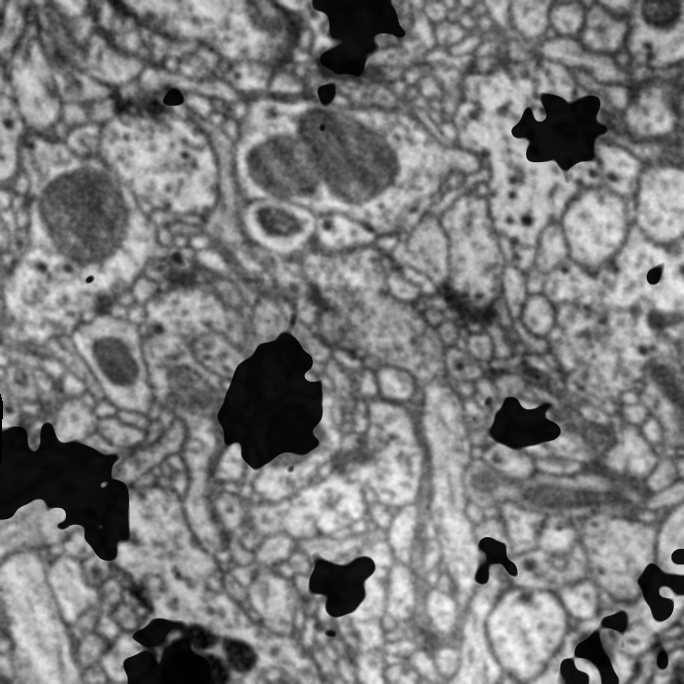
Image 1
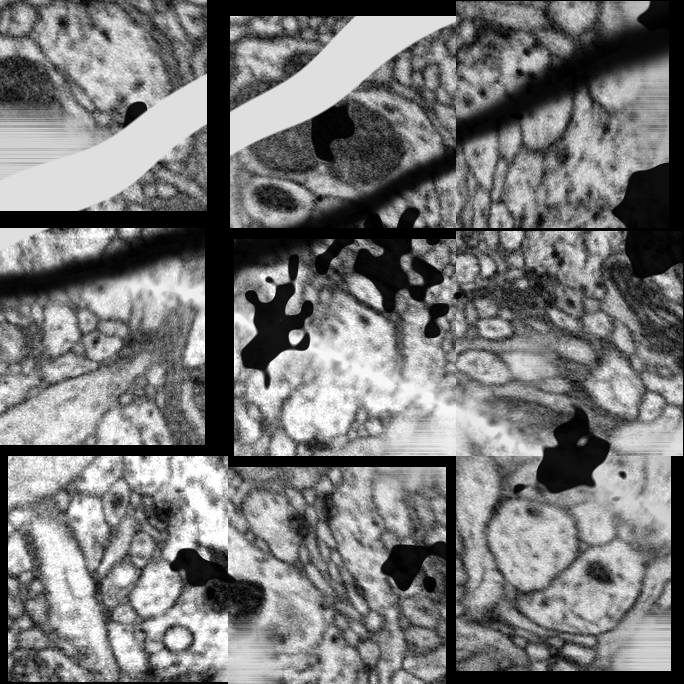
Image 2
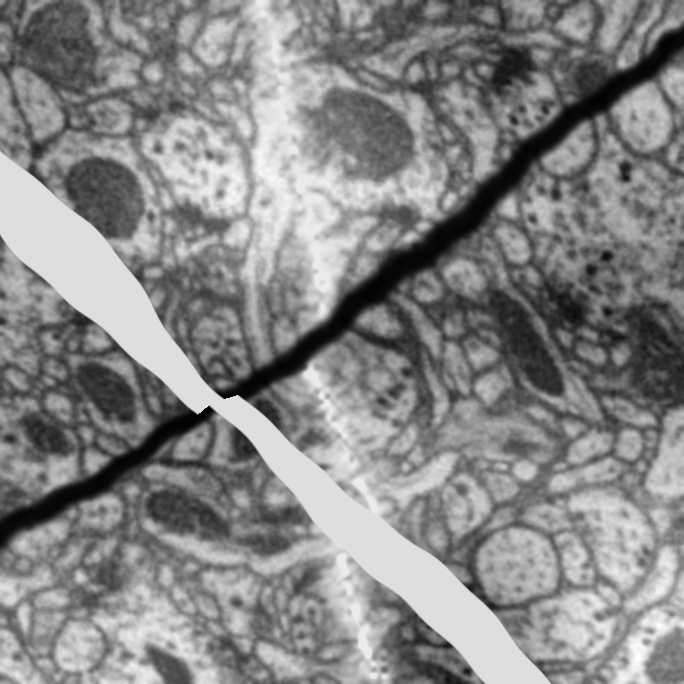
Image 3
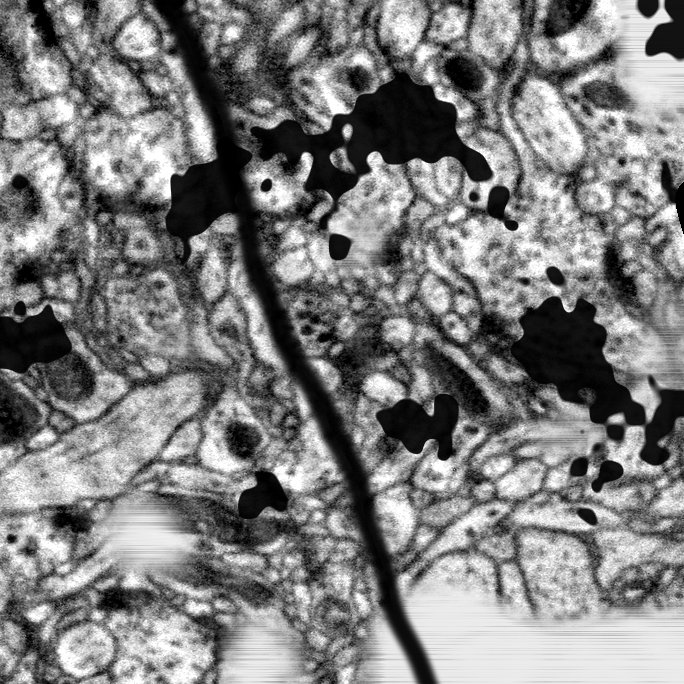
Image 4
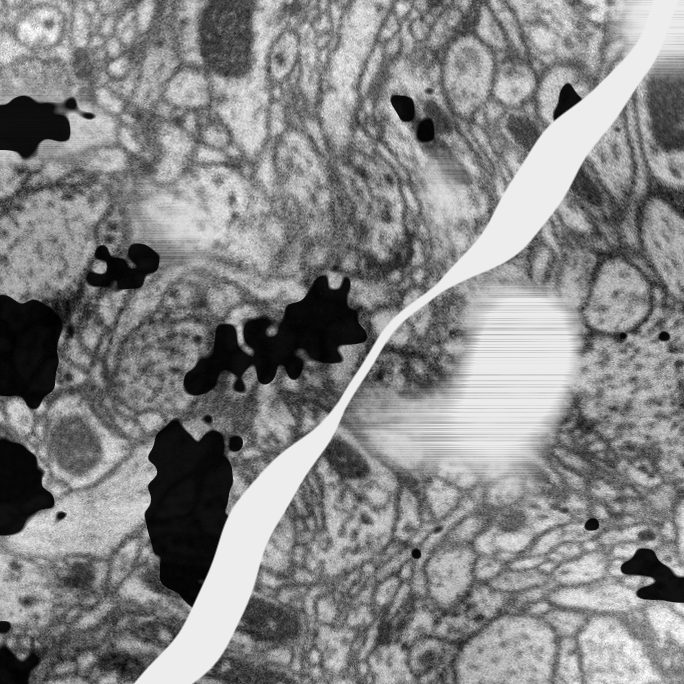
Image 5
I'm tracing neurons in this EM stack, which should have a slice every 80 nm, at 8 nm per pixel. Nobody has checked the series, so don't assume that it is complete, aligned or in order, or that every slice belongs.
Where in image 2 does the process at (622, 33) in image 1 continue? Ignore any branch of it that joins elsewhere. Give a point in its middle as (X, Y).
(571, 9)

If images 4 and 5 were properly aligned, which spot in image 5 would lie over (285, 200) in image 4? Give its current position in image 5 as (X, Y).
(383, 252)

